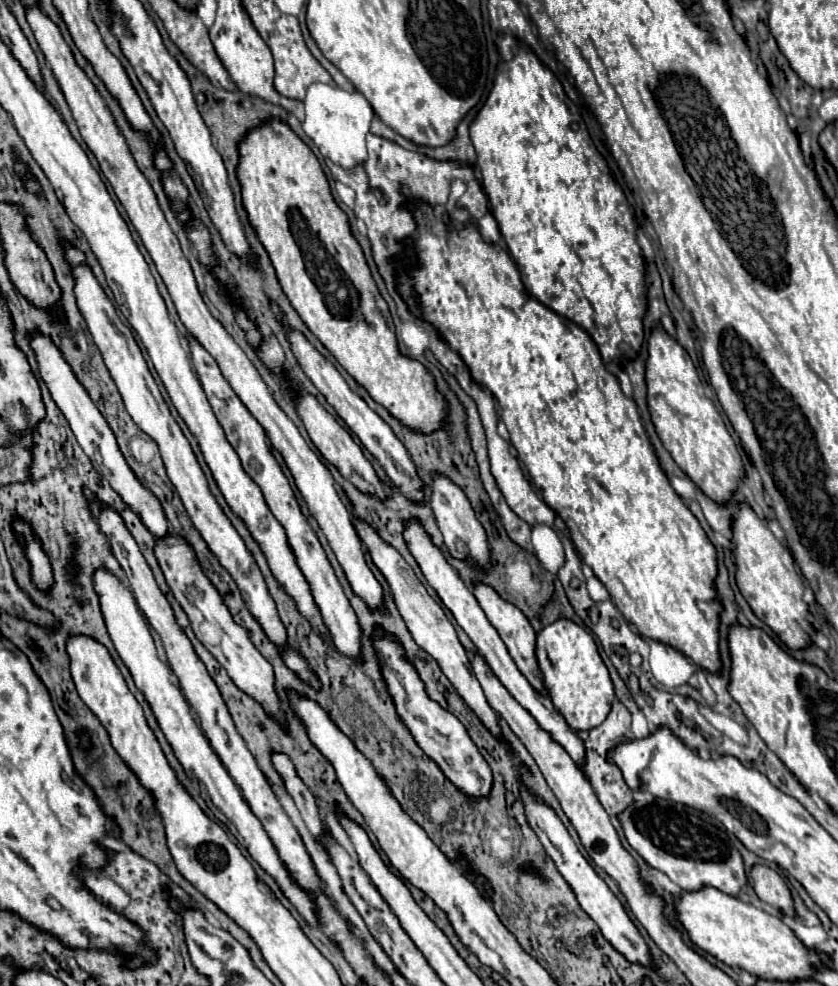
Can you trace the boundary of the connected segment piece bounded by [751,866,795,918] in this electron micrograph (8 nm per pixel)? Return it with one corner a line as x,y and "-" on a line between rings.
753,866
751,870
751,880
753,880
753,890
755,894
773,906
775,910
783,912
785,916
795,918
795,906
793,906
793,896
785,884
785,880
771,868
767,866

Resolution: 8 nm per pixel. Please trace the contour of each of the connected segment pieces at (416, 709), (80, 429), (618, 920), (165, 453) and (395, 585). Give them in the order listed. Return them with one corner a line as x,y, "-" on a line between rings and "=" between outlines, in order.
377,630
375,636
377,636
375,648
381,656
381,668
383,668
383,676
385,676
389,694
393,696
397,714
401,716
401,720
411,730
415,742
423,748
425,754
429,754
439,764
439,768
445,772
445,776
463,794
467,794
467,796
487,796
489,790
491,790
491,784
493,784
491,768
485,762
485,758
479,754
473,740
469,738
465,726
451,712
443,710
437,702
433,702
427,696
423,682
419,680
413,664
405,660
405,650
395,640
395,636
385,634
383,630
=
31,334
31,346
37,354
37,362
39,362
39,370
41,370
41,378
45,380
55,404
59,406
59,410
65,414
79,446
83,448
83,452
89,456
89,460
93,462
95,470
101,474
103,480
109,482
109,486
121,496
121,500
143,520
143,526
157,538
157,540
163,540
167,534
169,534
169,522
167,522
167,516
163,512
163,506
159,504
159,500
155,498
155,494
151,490
147,490
139,478
135,476
135,472
129,468
129,464
125,462
117,442
115,442
115,436
109,428
109,424
105,422
105,418
101,416
101,412
93,406
89,394
85,392
85,388
79,384
79,380
73,376
69,364
63,360
61,352
57,350
57,346
47,338
47,336
41,336
41,334
=
521,788
521,798
525,804
525,814
527,814
527,822
531,824
531,828
535,830
535,834
539,836
545,852
551,856
551,860
555,862
559,874
567,880
567,884
571,886
571,890
575,892
577,902
581,904
581,908
597,922
599,930
603,932
603,936
613,944
613,948
617,952
621,952
629,962
641,962
641,964
651,964
651,956
649,956
649,948
643,942
641,934
637,932
635,924
629,920
629,916
625,914
623,904
615,898
615,894
607,888
607,884
597,876
597,872
593,870
593,866
583,858
583,854
579,852
579,848
575,846
573,838
569,836
567,828
563,826
563,822
557,818
557,814
553,812
553,808
549,808
543,802
537,802
525,788
=
67,246
65,256
67,256
67,262
73,266
75,296
77,296
79,310
87,320
89,332
91,332
97,348
101,350
105,366
111,372
111,378
115,380
115,384
117,384
117,388
123,396
125,408
127,408
129,416
133,418
133,422
157,442
159,452
161,452
163,462
165,462
165,468
167,468
167,476
171,478
177,494
181,496
181,502
183,502
189,518
193,520
193,526
199,530
201,538
207,542
209,550
215,554
219,564
231,574
231,578
239,586
247,610
261,624
267,638
279,648
279,656
283,656
283,662
287,664
287,668
291,668
291,672
295,672
303,682
311,684
311,688
321,690
319,678
307,668
307,660
303,660
303,656
299,656
299,652
295,652
295,648
291,648
291,644
287,644
287,630
285,630
283,622
279,620
277,606
275,606
275,602
273,602
273,598
271,598
271,594
265,586
263,574
261,574
255,558
247,550
245,542
241,540
241,536
237,534
237,530
233,528
229,518
223,514
223,510
217,504
217,500
213,498
213,494
209,492
203,470
201,470
187,438
183,436
179,424
173,420
173,416
171,416
171,412
169,412
169,408
167,408
149,368
147,368
147,362
145,362
145,358
143,358
143,354
141,354
141,350
139,350
139,346
137,346
137,342
131,334
131,330
125,324
121,324
111,300
105,296
105,292
99,286
99,282
95,280
93,272
85,266
85,254
81,250
73,248
73,246
=
353,520
353,526
355,526
355,530
357,530
361,542
365,544
367,552
373,556
373,562
377,564
377,568
379,568
379,570
383,572
383,576
387,578
389,588
391,588
391,594
393,594
393,598
395,598
395,604
397,604
397,608
399,608
399,612
401,612
401,616
403,616
403,620
405,620
405,624
407,624
411,636
415,638
415,642
417,642
427,654
431,654
431,656
437,660
437,664
441,666
443,674
445,674
445,676
449,678
449,682
455,686
455,690
457,690
459,696
465,700
465,704
477,714
477,718
481,720
481,724
483,724
497,740
503,740
501,726
499,726
499,716
497,716
497,712
487,704
487,698
485,698
485,694
483,694
483,690
481,690
481,684
477,682
477,678
475,678
475,674
473,674
473,668
471,668
471,664
469,664
469,656
467,656
465,648
461,646
461,642
459,642
459,638
457,638
457,634
455,634
455,628
453,628
453,624
447,620
447,616
445,616
445,612
441,610
441,606
427,594
425,586
417,580
417,576
413,574
411,566
401,558
401,554
399,554
395,548
391,548
389,544
385,544
385,542
377,536
377,532
375,532
371,526
367,526
367,524
361,522
361,520

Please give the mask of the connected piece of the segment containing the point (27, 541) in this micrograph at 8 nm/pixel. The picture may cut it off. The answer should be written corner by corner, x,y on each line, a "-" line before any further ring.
17,520
15,522
15,530
21,536
23,544
25,544
25,554
31,562
31,572
33,572
33,582
37,584
37,588
41,590
49,590
49,586
53,584
53,574
51,574
51,566
49,560
41,548
41,542
31,534
29,524

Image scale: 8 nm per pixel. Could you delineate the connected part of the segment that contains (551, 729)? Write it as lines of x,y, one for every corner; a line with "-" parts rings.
407,522
405,526
405,542
411,550
411,554
415,556
421,572
425,574
427,582
435,588
435,592
439,594
441,602
451,610
451,614
455,616
457,624
467,632
467,636
473,640
473,644
477,646
479,654
485,658
487,666
493,670
493,674
499,678
499,682
507,688
507,692
527,710
531,712
531,716
535,718
535,722
539,724
539,728
543,728
551,740
555,740
557,744
561,744
565,748
565,752
571,756
571,760
581,768
583,766
583,740
579,740
577,732
573,728
567,728
567,722
563,720
563,716
559,716
559,712
555,710
555,706
551,704
551,700
547,696
541,696
529,682
527,678
519,672
519,668
515,666
515,662
511,660
503,640
499,638
499,634
495,632
495,628
489,624
487,616
483,616
483,610
479,608
479,602
475,600
475,596
471,596
471,590
461,582
459,574
447,564
445,556
441,554
441,550
437,546
433,546
429,534
423,530
423,526
419,522

